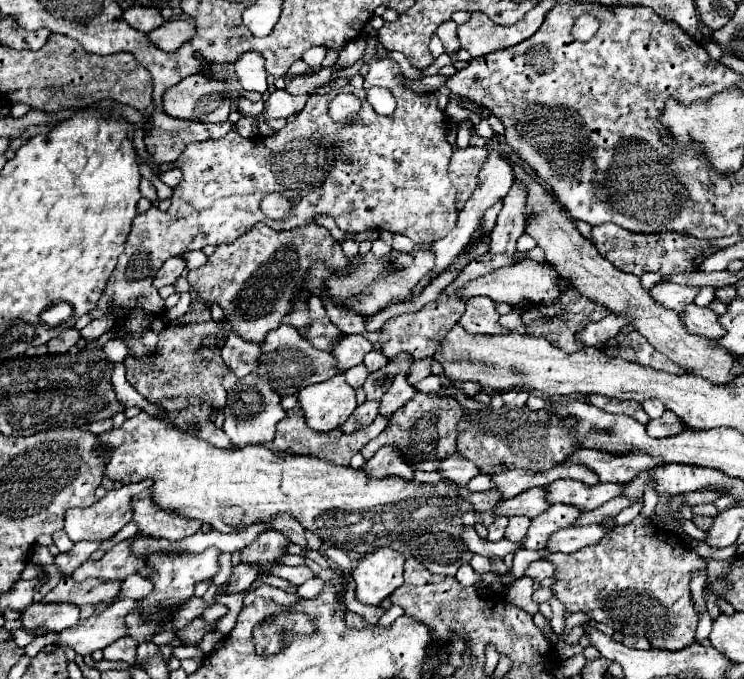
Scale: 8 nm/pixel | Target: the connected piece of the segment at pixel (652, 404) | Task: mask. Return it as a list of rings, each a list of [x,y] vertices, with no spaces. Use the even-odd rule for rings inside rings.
[[[646,399],[646,401],[642,401],[642,409],[646,411],[646,415],[650,419],[662,417],[662,413],[666,411],[666,407],[662,405],[662,401],[658,401],[658,399]]]

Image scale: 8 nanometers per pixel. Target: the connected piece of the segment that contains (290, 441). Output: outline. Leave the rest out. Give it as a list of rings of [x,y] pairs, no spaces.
[[[288,413],[280,423],[278,423],[278,433],[274,437],[274,441],[268,445],[272,447],[274,451],[284,451],[284,453],[296,453],[296,455],[314,455],[314,457],[320,457],[320,459],[328,459],[336,465],[350,465],[350,459],[354,453],[358,453],[370,439],[378,437],[388,425],[388,417],[380,415],[376,417],[368,427],[362,427],[354,433],[342,433],[340,429],[334,429],[334,431],[328,431],[328,433],[320,433],[320,431],[314,431],[306,425],[304,417],[300,415],[294,415],[294,413]]]

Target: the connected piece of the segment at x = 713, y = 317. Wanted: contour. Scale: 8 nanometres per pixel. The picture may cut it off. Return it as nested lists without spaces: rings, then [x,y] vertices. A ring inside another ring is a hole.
[[[688,305],[684,313],[680,313],[686,329],[690,329],[690,333],[698,333],[702,337],[708,339],[720,339],[726,335],[726,329],[722,325],[718,325],[720,317],[710,311],[708,307],[698,307],[698,305]]]

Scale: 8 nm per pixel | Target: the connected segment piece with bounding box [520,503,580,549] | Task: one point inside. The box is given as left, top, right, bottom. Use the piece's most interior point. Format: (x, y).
(559, 516)

